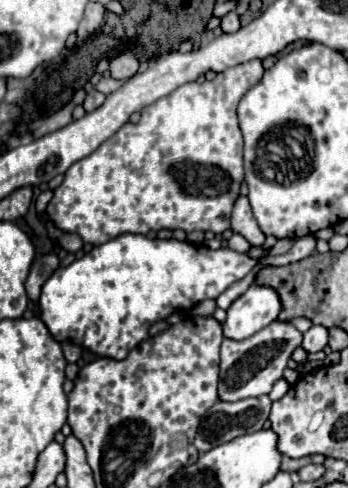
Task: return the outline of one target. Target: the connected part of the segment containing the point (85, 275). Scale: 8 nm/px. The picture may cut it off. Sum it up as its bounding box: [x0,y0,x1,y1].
[39,234,316,360]

